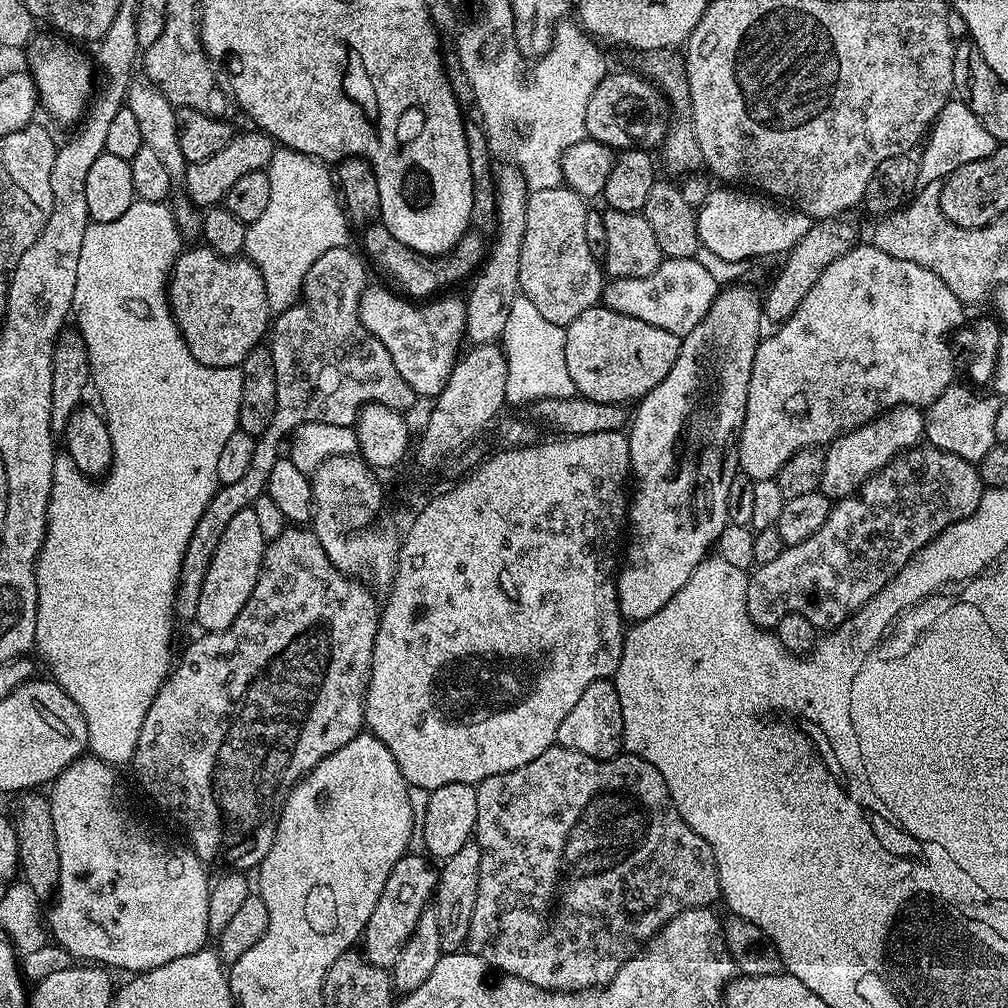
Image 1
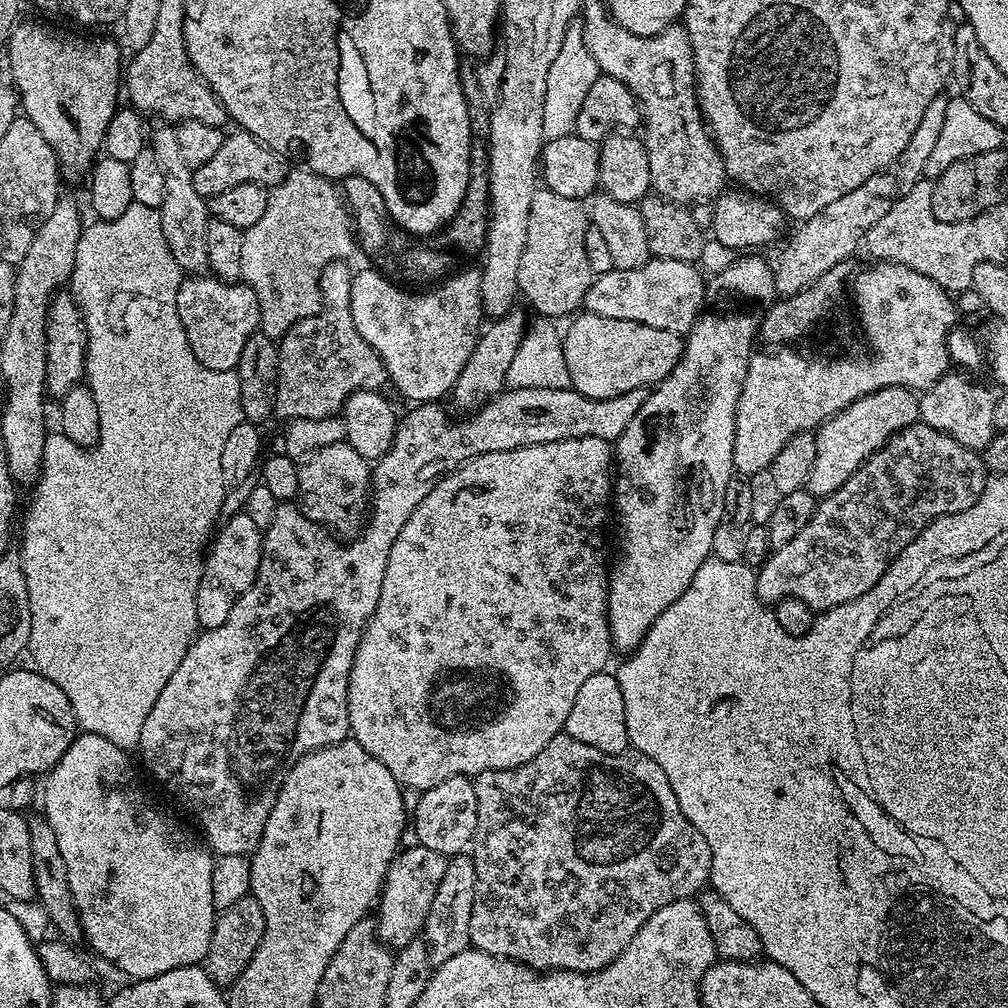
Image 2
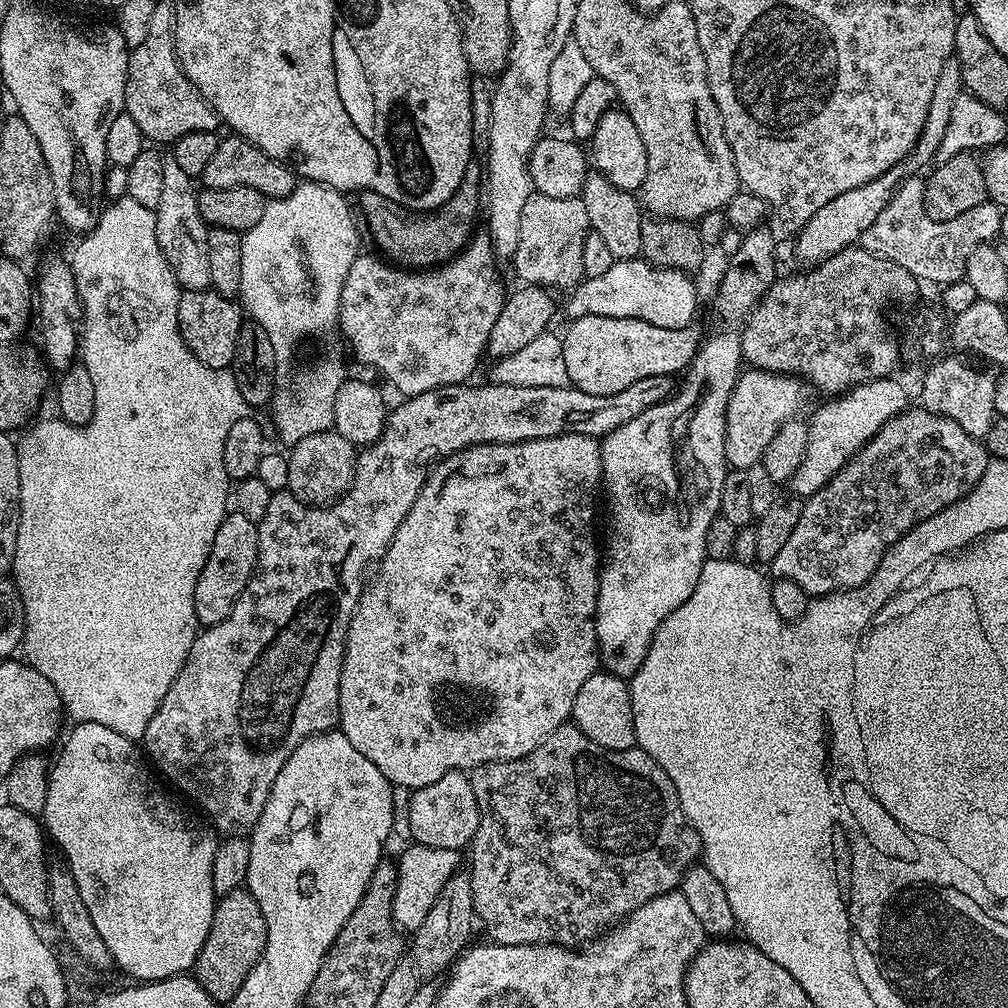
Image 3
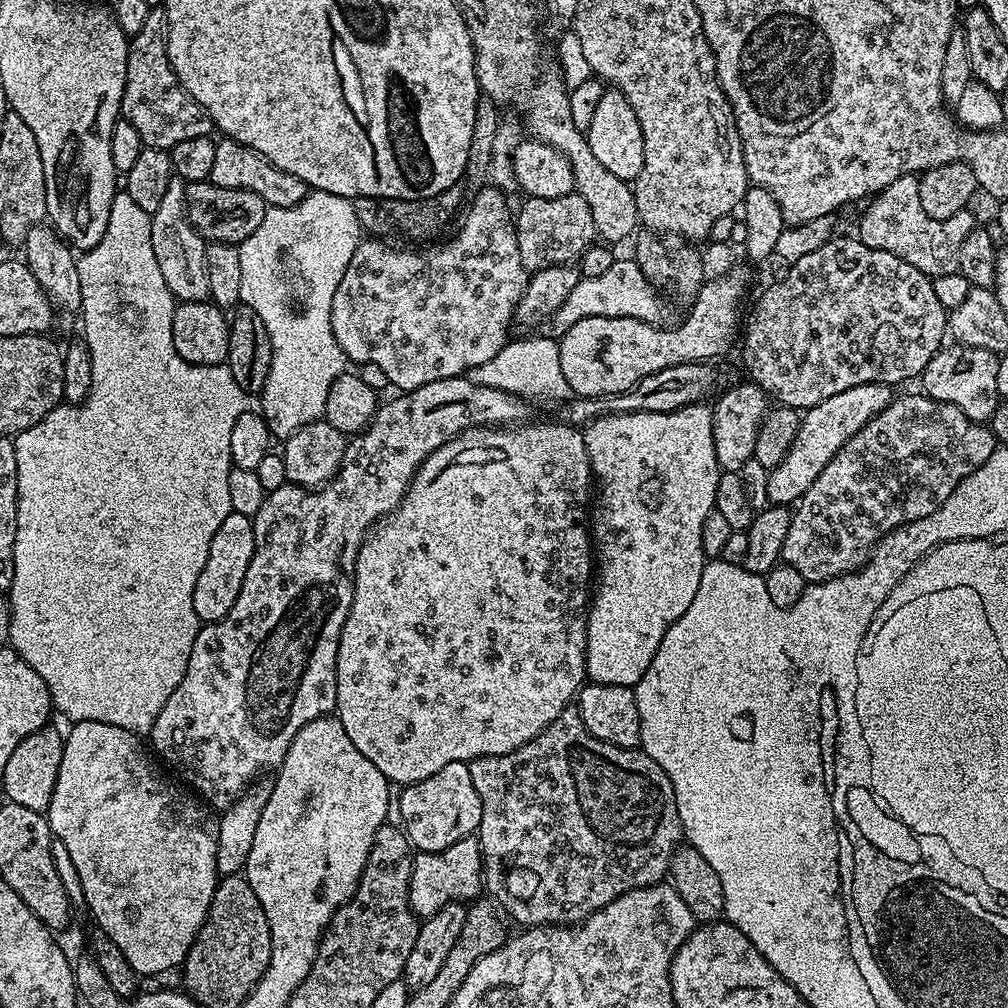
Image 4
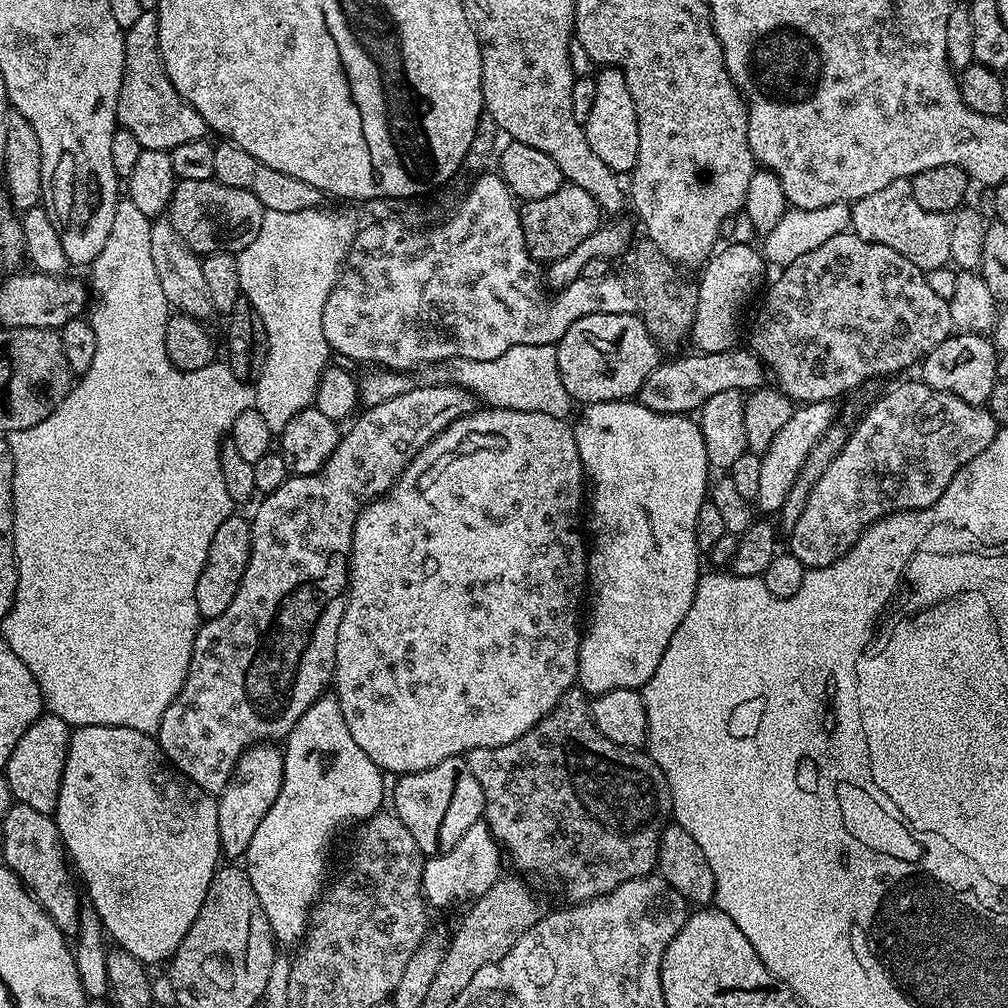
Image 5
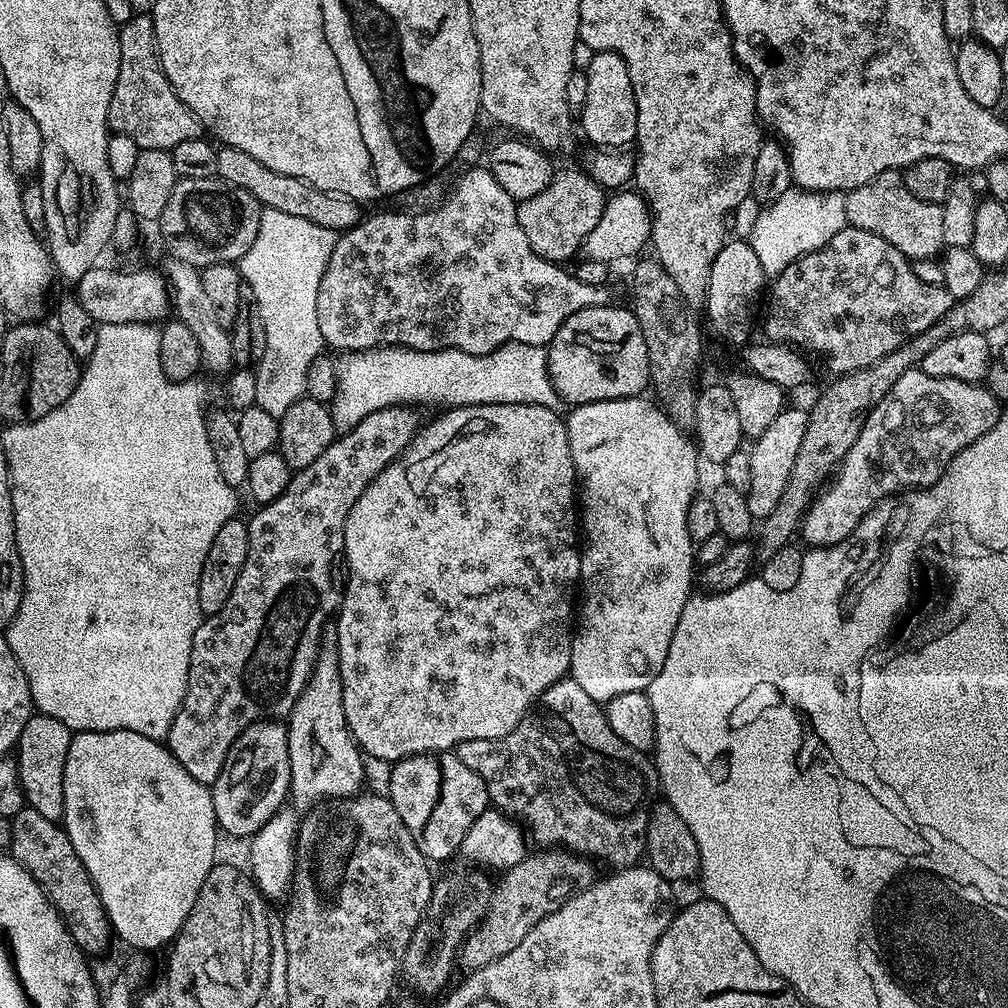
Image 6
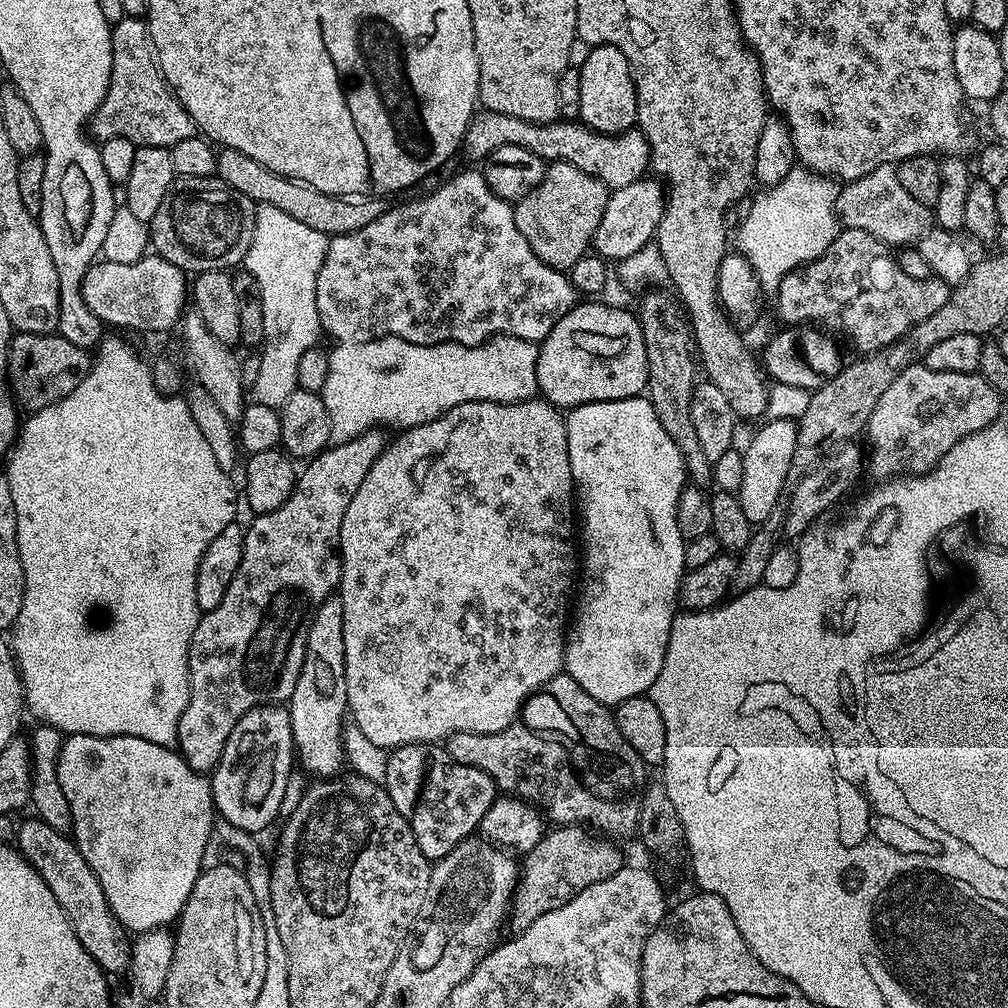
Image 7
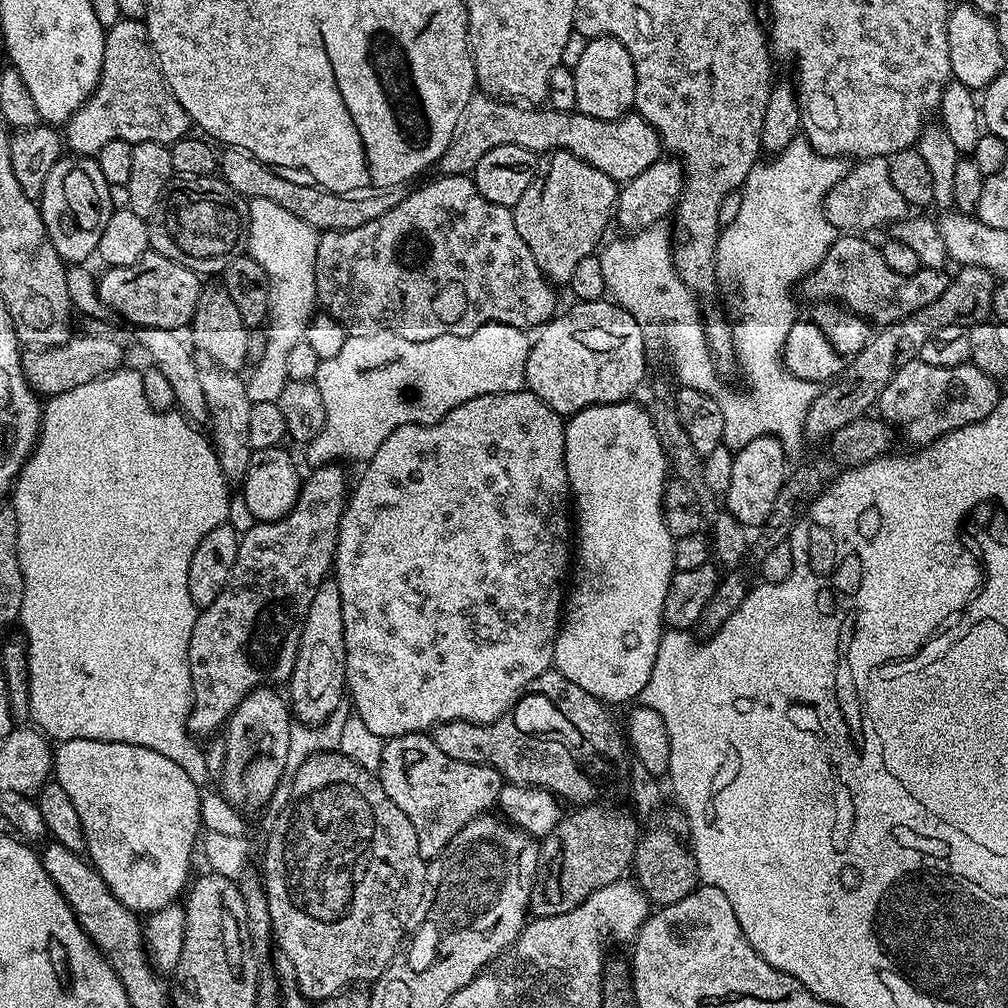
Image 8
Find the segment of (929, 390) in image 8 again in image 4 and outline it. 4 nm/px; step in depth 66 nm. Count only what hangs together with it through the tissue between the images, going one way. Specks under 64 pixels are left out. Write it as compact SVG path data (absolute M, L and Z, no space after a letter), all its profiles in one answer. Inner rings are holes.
M917 394L917 396L897 395L886 406L886 410L882 410L870 422L866 422L866 426L862 426L862 430L858 430L858 434L854 434L854 438L850 438L850 442L846 442L846 446L842 446L842 450L838 450L838 454L826 464L826 470L822 470L822 474L818 474L818 478L814 478L814 486L810 486L810 490L806 490L804 497L795 505L790 530L786 533L786 542L782 542L780 560L794 566L794 570L798 570L798 574L802 574L802 578L808 584L821 584L824 580L835 576L845 576L848 572L858 571L867 562L872 549L883 536L888 536L904 524L934 514L934 510L938 510L938 506L942 506L946 502L946 498L950 498L950 494L954 494L954 490L964 479L984 465L986 458L990 458L990 454L994 454L997 447L998 441L996 435L992 433L991 427L987 423L966 418L966 414L962 414L962 410L958 410L958 406L954 406L950 402L938 402L923 394Z

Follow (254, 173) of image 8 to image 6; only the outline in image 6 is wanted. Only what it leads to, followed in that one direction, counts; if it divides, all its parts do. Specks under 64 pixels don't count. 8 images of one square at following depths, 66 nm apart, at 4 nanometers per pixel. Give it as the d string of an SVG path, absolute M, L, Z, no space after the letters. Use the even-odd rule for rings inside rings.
M227 146L217 147L218 170L216 176L224 183L238 190L246 190L264 208L282 210L282 214L294 214L294 218L306 218L306 222L314 222L318 226L326 226L337 234L343 234L349 228L360 223L361 205L346 194L338 194L330 188L310 186L302 178L294 178L290 174L278 174L278 170L270 170L270 166L262 166L258 158L250 154L242 154L242 150Z

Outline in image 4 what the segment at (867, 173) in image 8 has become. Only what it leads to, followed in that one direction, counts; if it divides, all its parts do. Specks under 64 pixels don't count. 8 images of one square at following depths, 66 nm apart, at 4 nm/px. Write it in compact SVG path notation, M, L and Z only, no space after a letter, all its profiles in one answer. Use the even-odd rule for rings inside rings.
M915 175L903 176L877 192L860 220L858 239L874 250L886 250L886 254L894 254L902 258L902 262L918 266L922 274L935 278L959 269L962 242L966 242L977 224L968 210L945 220L930 218L926 210L922 210L922 198L918 198L919 185Z

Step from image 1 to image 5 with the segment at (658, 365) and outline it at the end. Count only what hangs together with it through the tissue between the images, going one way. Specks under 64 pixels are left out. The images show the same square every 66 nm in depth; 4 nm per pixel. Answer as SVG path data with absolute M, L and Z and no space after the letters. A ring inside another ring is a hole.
M725 243L724 249L721 247L707 261L703 269L704 277L699 277L700 301L696 311L694 341L700 352L721 352L737 347L741 343L740 319L744 316L744 307L751 302L756 291L759 293L765 287L766 261L763 255L748 244L738 243ZM590 314L586 318L578 318L578 322L574 322L574 326L570 326L570 330L566 330L566 334L562 334L560 343L555 345L555 349L558 354L558 370L562 374L562 386L566 386L566 390L571 394L573 401L580 403L581 400L581 405L584 406L624 402L629 398L635 397L640 391L642 382L646 382L646 378L650 378L650 374L653 370L662 363L662 349L660 345L657 344L655 338L649 334L643 320L636 314Z

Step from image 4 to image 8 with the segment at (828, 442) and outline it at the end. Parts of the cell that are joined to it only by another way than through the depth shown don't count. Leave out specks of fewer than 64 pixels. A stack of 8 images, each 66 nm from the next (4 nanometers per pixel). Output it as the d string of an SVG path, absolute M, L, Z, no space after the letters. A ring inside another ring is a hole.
M759 436L754 442L735 449L730 490L722 493L722 504L745 529L758 530L776 508L778 494L786 479L784 455L786 449L775 436Z

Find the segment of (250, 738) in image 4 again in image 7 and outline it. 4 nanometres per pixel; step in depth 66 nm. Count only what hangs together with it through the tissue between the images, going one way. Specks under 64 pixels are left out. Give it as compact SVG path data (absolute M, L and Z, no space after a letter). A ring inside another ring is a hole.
M372 428L354 437L333 443L299 469L290 498L278 510L253 515L252 525L244 534L242 562L227 588L222 602L214 610L203 613L192 635L188 651L190 695L182 718L178 718L175 747L188 765L201 774L211 773L224 753L230 730L238 726L238 718L262 704L283 705L294 694L302 658L306 654L306 634L310 622L318 614L318 606L326 602L340 586L340 527L350 498L358 494L362 478L370 474L370 466L386 447L383 431Z

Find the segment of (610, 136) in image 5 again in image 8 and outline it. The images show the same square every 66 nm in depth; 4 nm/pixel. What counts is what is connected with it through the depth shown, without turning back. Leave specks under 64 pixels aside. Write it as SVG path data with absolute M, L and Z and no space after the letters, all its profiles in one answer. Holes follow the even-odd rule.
M594 36L571 65L576 93L575 111L599 120L616 120L629 115L636 102L636 75L630 50L613 36Z

